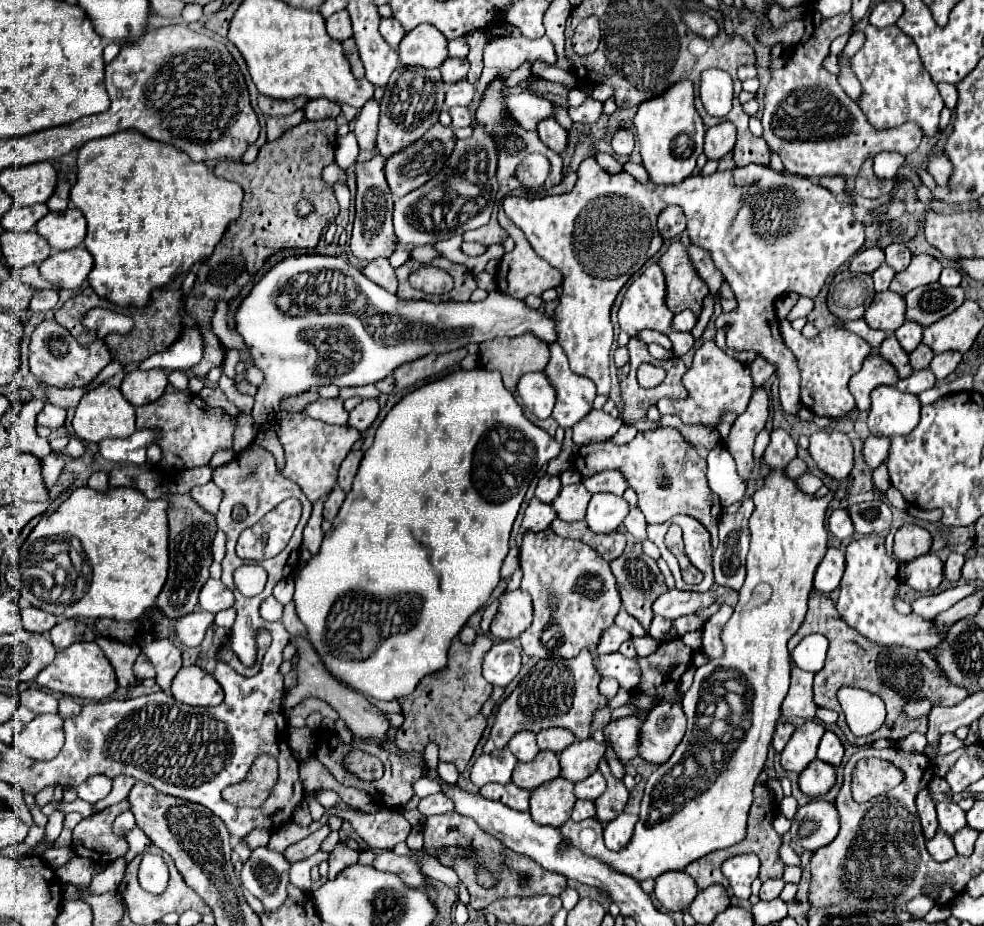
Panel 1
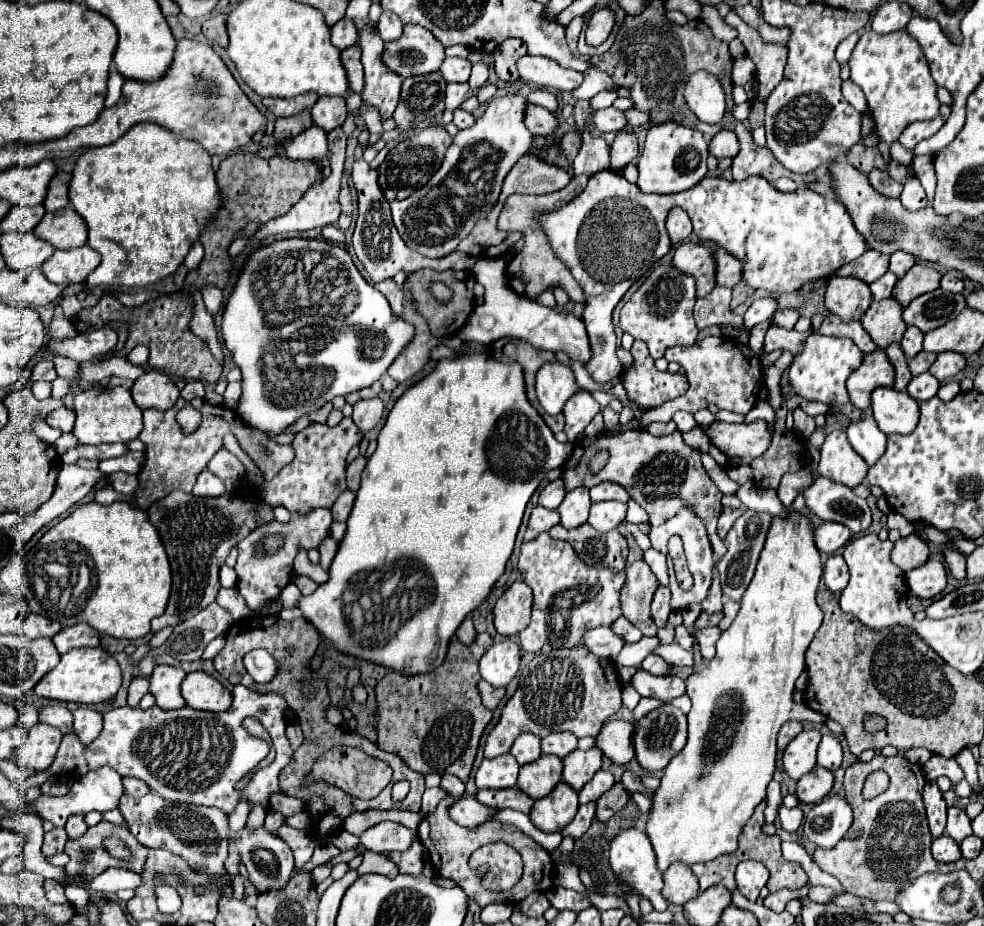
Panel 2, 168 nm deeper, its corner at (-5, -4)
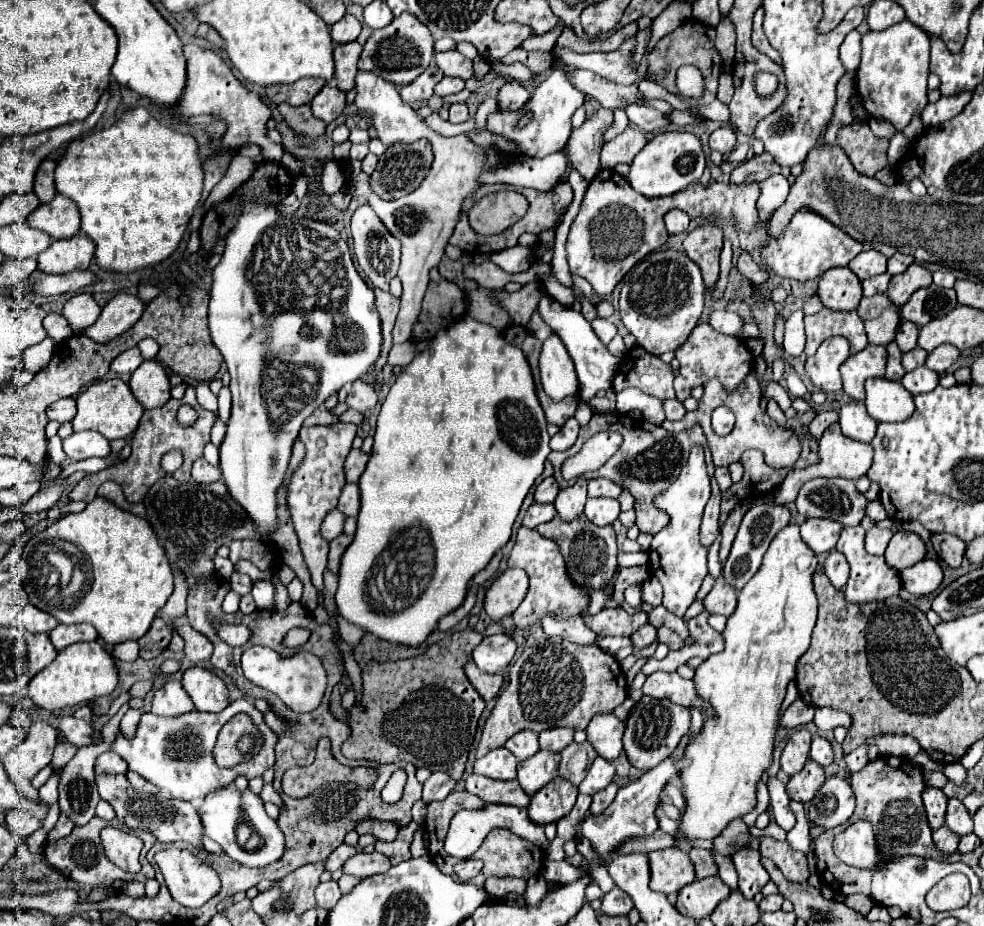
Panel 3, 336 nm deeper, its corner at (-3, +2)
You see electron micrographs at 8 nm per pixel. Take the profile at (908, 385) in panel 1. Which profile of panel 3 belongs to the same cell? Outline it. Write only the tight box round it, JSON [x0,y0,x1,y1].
[902,366,940,394]

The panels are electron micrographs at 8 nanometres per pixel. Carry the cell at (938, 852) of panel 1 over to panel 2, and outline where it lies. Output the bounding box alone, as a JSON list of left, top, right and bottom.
[932,834,960,862]

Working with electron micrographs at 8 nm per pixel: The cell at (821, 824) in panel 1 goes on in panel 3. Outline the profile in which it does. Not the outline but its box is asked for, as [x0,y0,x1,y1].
[808,776,854,830]

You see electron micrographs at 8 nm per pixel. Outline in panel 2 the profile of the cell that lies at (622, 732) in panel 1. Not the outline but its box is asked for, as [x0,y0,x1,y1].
[596,720,634,764]

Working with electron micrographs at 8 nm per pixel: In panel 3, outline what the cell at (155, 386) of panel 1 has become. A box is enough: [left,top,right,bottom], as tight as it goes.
[128,360,170,408]

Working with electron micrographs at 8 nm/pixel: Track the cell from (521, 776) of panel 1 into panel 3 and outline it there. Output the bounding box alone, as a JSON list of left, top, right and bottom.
[518,750,560,796]

